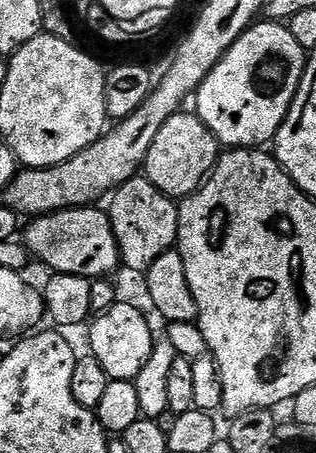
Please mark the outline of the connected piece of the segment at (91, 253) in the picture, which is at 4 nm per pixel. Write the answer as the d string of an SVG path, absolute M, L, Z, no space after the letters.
M97 206L68 208L52 212L50 216L36 217L23 237L30 257L37 259L38 256L54 273L84 276L90 282L112 277L112 272L122 267L121 251L108 211L99 209Z

